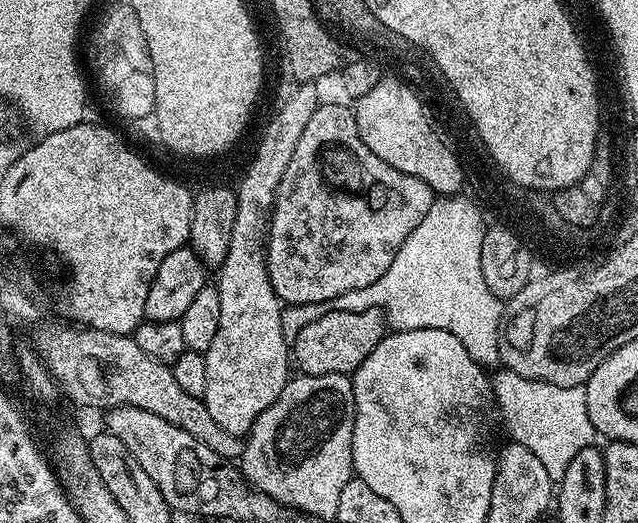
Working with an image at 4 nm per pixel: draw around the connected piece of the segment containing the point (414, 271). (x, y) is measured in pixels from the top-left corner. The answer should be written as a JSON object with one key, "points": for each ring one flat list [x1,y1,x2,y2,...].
{"points":[[444,196,436,199,429,207,429,215,425,215,405,243,401,243,393,263,389,263,389,271,385,271,377,283,369,283,369,287,345,291,333,305,345,311,378,309,386,324,395,331,448,329,461,339,461,347,473,355,477,364,498,366,499,331,503,327,505,301,489,291,489,283,485,283,485,275,481,275,483,233,477,233,477,229,473,231,465,259,451,259,451,265,439,265,439,245,459,245,461,207,465,207,463,201,450,201]]}

